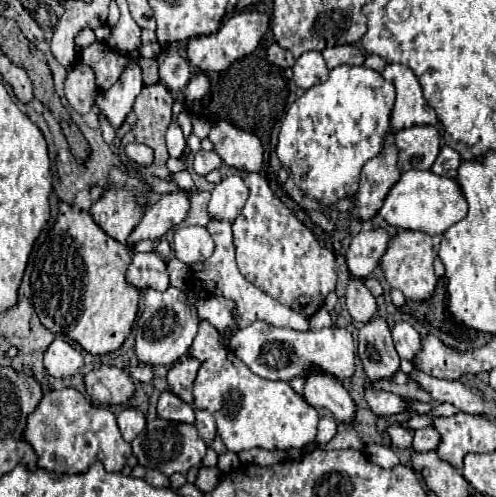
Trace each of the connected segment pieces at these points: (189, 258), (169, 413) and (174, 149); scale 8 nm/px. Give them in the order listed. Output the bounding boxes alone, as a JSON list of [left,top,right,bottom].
[[173,226,213,264],[157,392,195,424],[167,118,185,158]]

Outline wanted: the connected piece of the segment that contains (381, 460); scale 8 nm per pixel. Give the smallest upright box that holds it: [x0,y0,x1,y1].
[365,444,399,468]

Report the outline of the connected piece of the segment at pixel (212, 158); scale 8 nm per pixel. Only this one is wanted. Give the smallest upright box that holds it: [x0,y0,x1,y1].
[193,150,223,176]

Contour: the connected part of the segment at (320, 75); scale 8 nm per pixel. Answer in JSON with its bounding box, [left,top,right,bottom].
[293,52,329,90]

